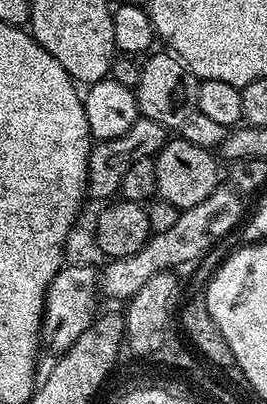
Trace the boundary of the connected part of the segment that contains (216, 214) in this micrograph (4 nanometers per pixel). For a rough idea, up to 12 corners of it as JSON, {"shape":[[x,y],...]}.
{"shape":[[220,185],[180,210],[173,229],[112,259],[106,298],[131,300],[154,274],[201,258],[244,218],[238,191]]}

